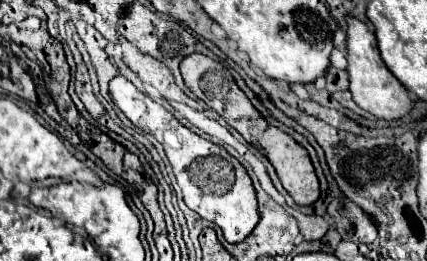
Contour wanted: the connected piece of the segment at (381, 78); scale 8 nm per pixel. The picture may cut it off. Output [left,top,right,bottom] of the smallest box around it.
[347,16,411,120]

